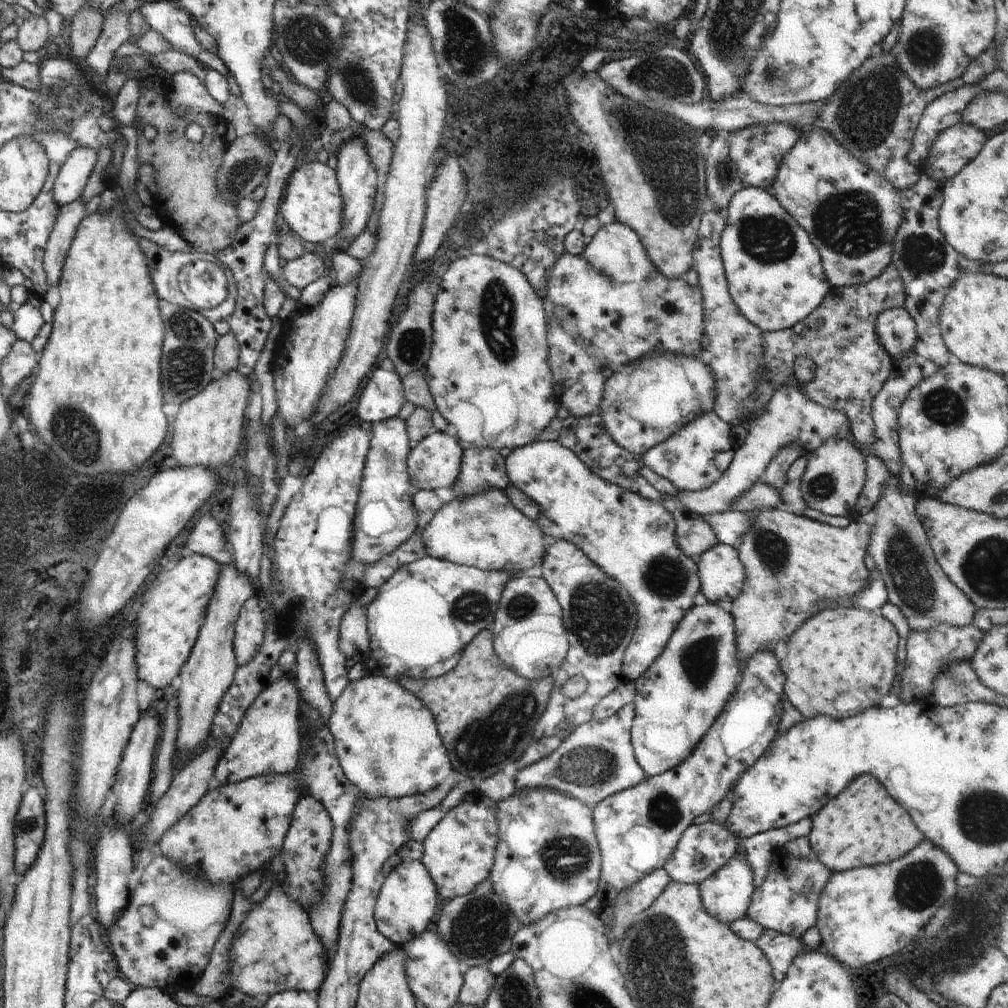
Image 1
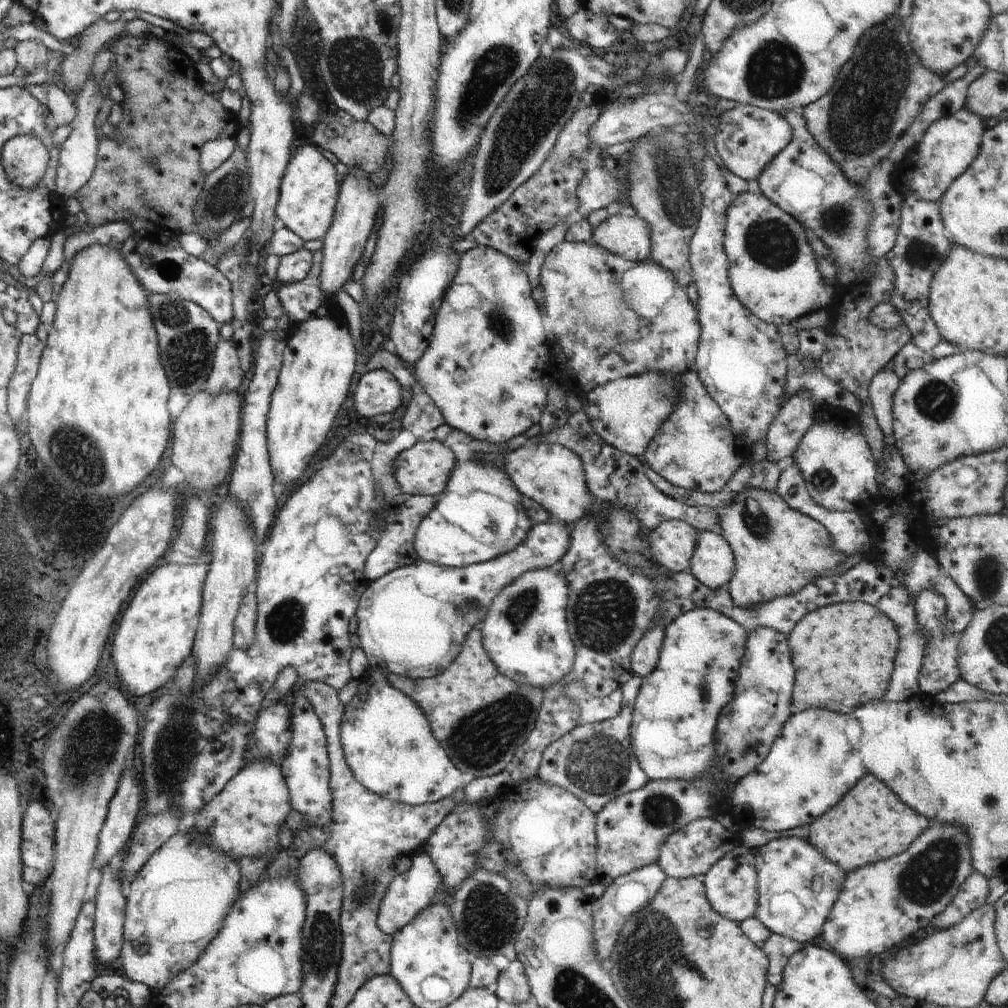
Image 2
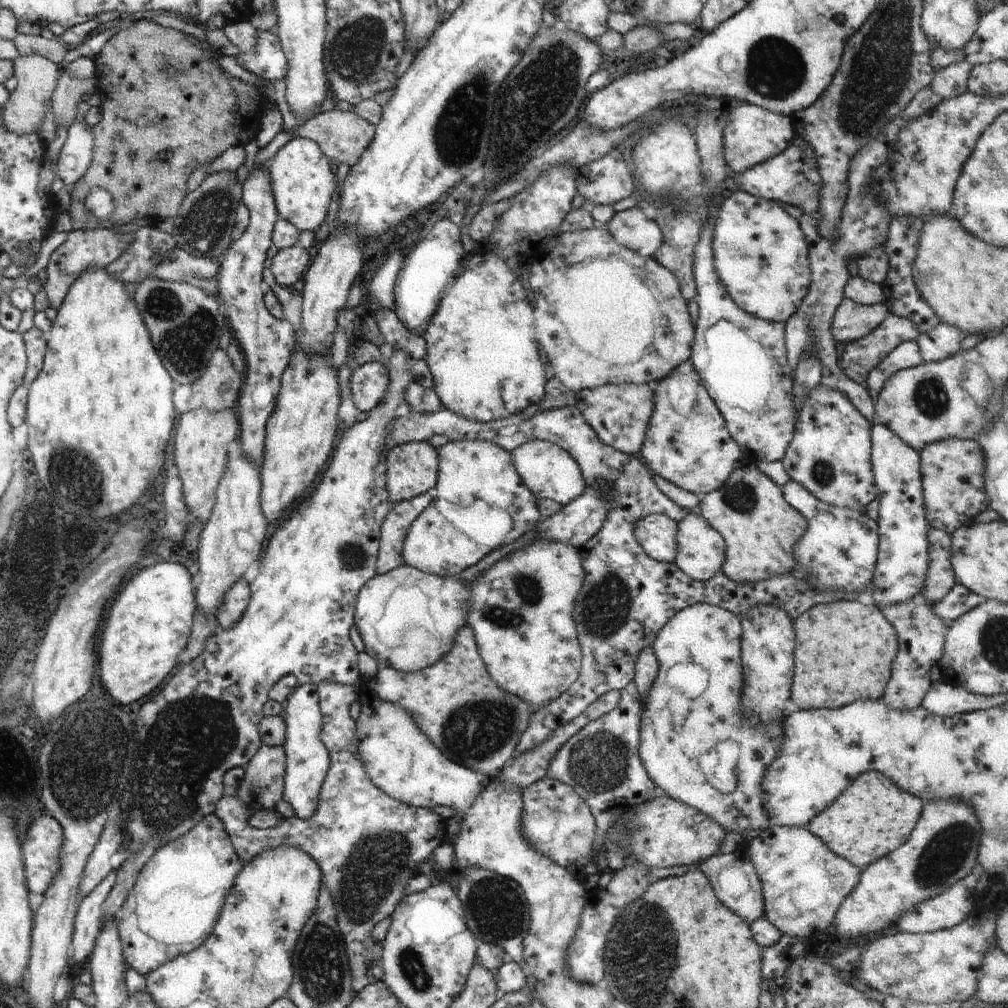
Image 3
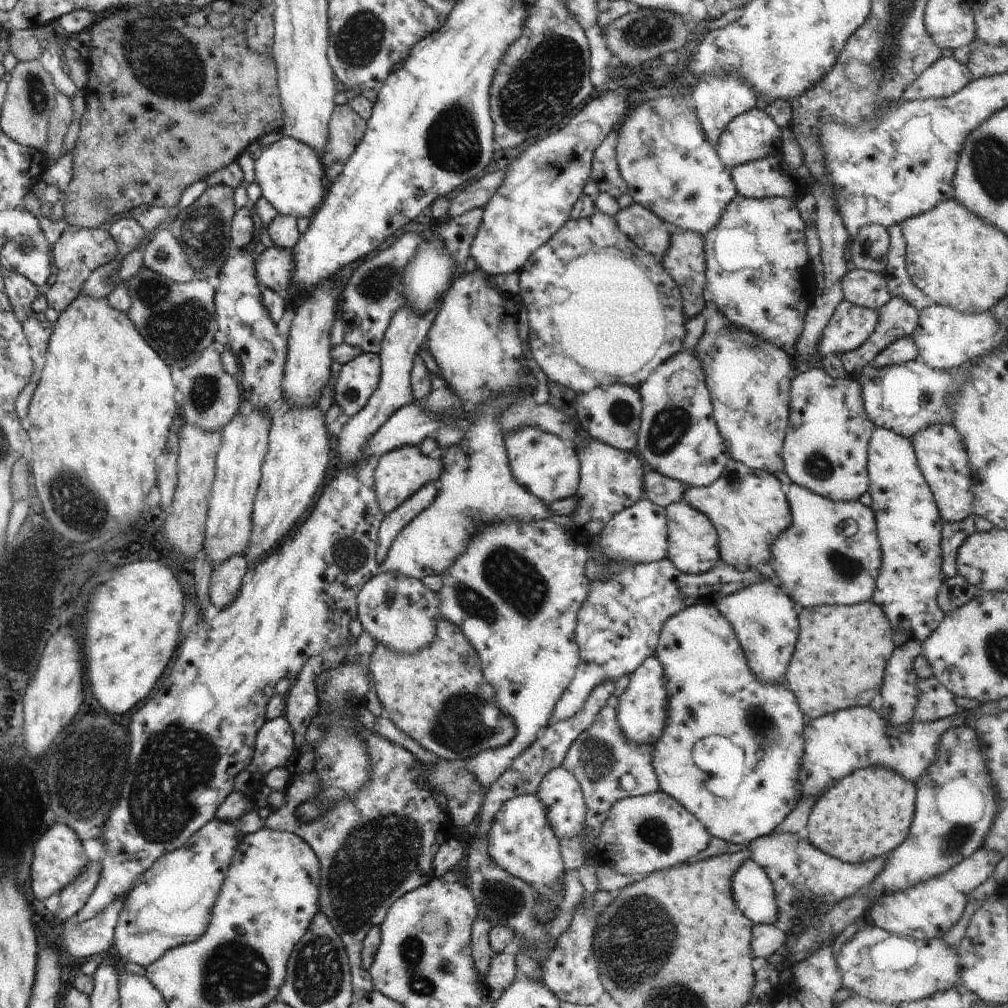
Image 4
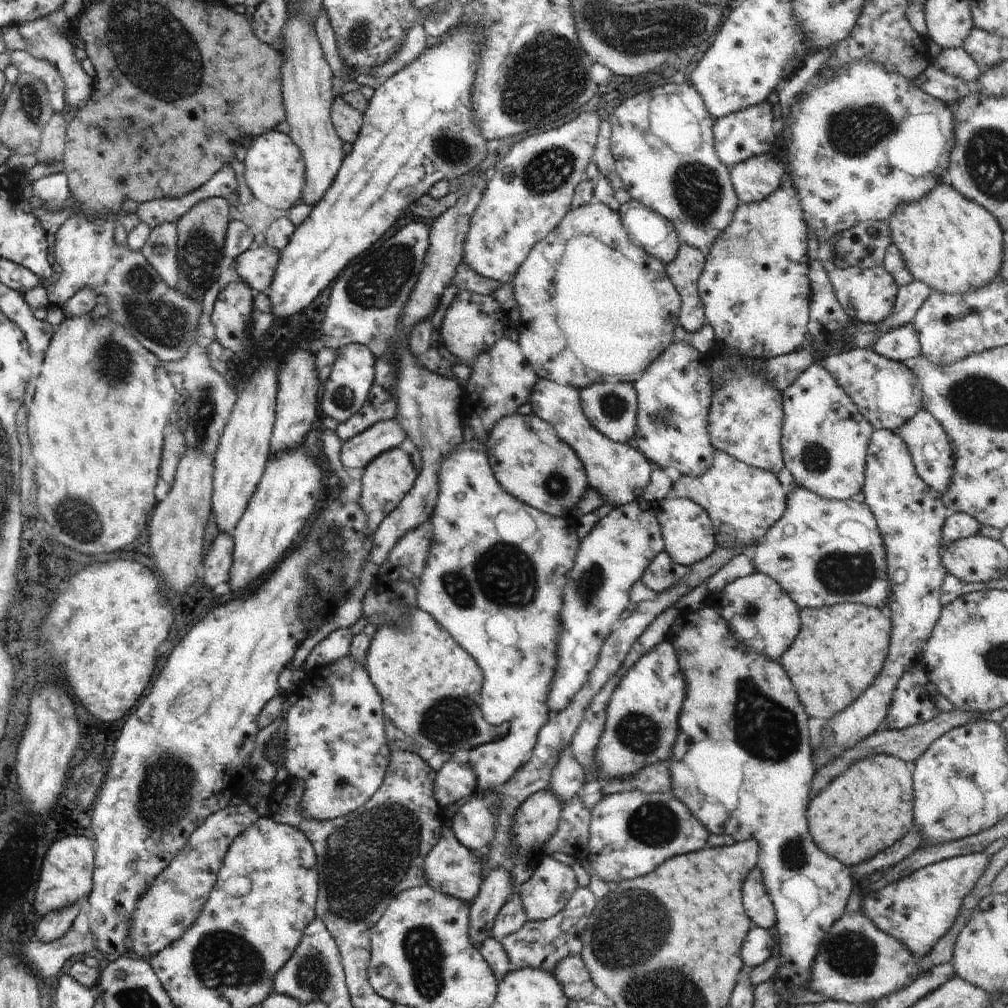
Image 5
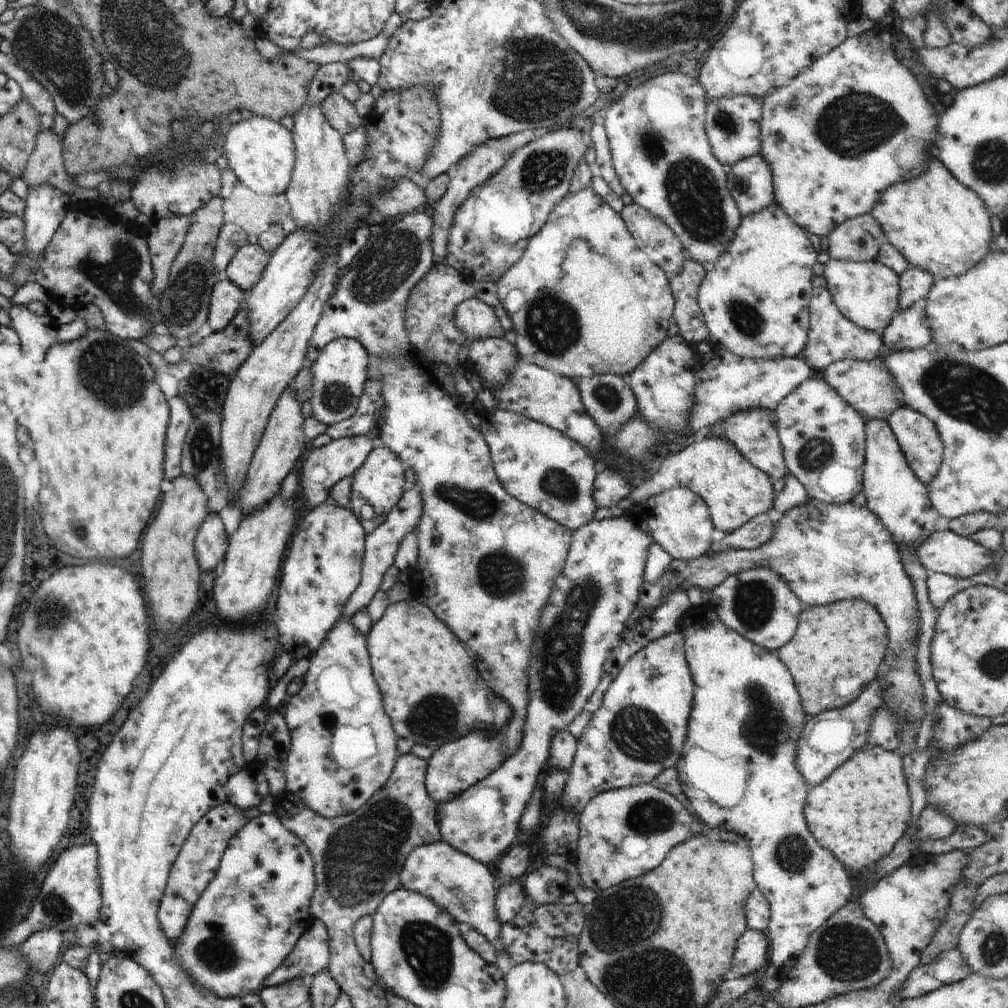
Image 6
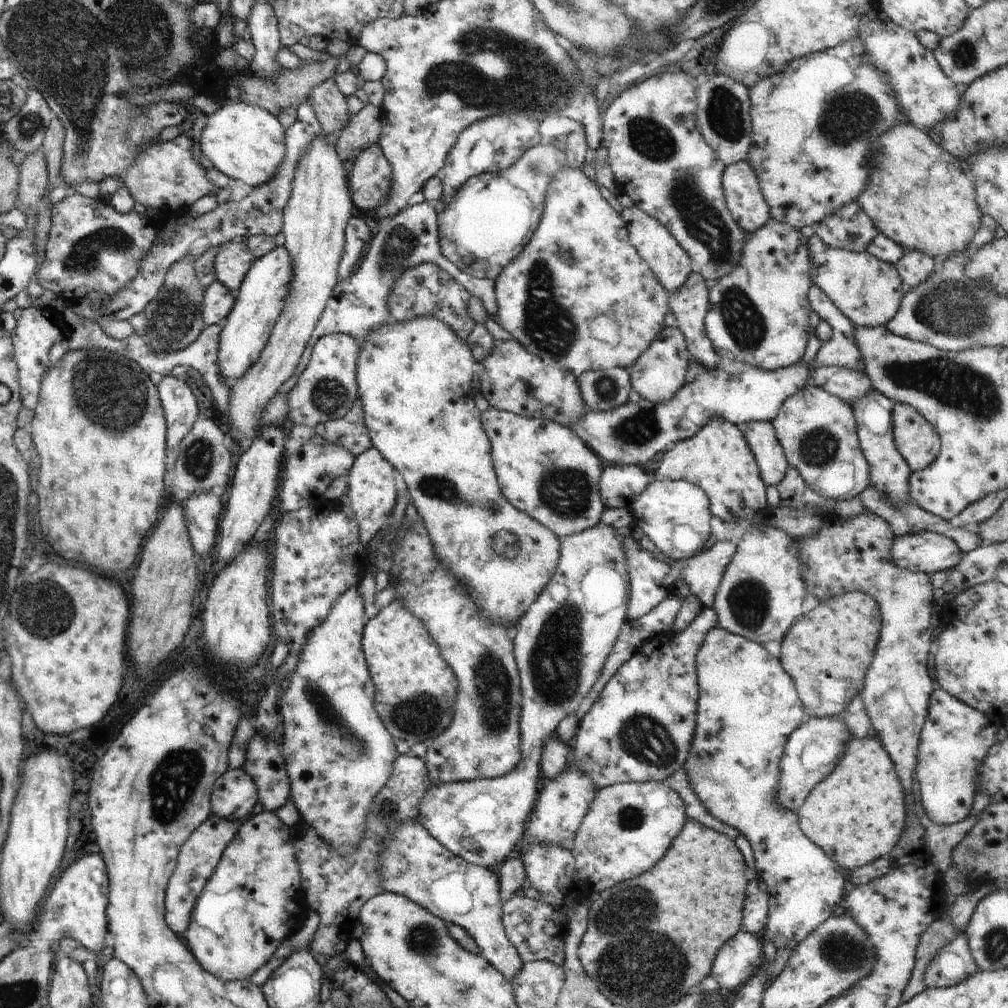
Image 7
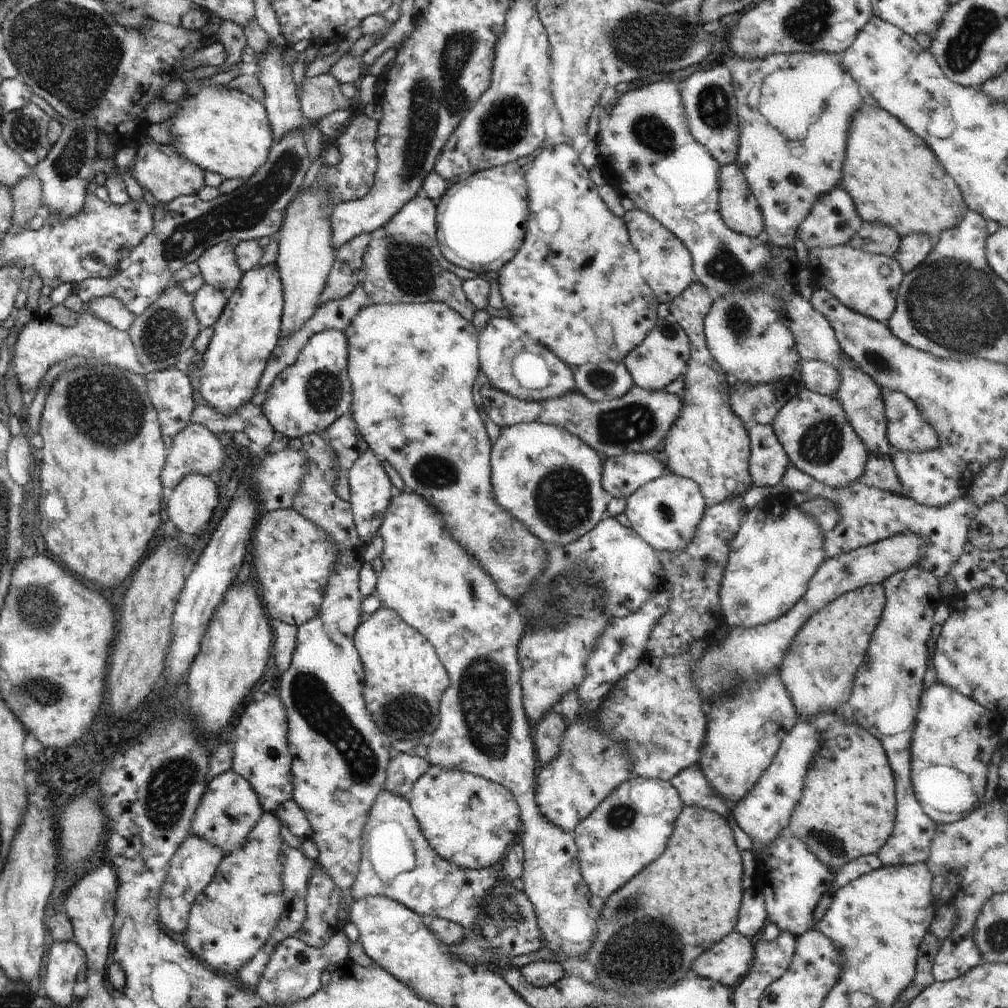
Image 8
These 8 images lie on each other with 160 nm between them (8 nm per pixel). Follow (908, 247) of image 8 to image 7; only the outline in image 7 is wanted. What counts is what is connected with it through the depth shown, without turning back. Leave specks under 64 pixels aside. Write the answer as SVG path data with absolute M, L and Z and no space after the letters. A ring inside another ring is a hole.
M907 251L895 264L905 290L910 290L925 281L939 261L939 258L926 256L920 251Z

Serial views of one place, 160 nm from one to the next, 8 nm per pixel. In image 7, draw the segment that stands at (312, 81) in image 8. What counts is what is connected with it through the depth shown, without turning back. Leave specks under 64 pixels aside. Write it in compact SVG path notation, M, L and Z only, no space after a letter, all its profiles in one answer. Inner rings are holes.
M334 77L327 78L311 90L309 100L315 115L326 134L338 134L350 120L346 97L334 82Z

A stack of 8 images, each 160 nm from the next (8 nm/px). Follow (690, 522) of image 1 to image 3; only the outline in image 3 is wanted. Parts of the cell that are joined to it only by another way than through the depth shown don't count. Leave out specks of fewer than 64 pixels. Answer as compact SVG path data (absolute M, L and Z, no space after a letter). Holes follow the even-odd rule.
M648 514L632 526L634 538L646 556L654 561L674 563L676 558L676 522L668 516Z

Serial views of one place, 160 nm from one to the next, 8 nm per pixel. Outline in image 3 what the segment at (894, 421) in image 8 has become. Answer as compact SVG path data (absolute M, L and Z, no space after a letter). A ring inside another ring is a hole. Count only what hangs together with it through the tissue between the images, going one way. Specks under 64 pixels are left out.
M948 438L926 444L919 454L926 520L936 530L952 533L970 522L988 506L984 494L984 456L972 439Z

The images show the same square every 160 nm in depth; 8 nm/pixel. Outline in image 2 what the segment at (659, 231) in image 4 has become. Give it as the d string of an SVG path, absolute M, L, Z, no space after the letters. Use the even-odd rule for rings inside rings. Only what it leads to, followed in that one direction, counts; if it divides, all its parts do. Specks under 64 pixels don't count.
M626 211L609 218L593 228L591 241L598 246L604 246L608 252L612 252L629 262L644 263L651 261L652 240L650 240L650 226L646 220L638 218Z

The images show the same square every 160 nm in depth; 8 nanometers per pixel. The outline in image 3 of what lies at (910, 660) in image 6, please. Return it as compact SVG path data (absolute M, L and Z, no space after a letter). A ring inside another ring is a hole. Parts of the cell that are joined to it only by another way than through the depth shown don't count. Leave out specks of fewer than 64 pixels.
M790 479L781 490L786 503L808 522L806 532L792 548L794 560L798 562L800 569L808 573L804 582L810 582L810 586L818 588L818 592L866 590L873 582L878 556L877 522L864 512L821 502L794 480Z

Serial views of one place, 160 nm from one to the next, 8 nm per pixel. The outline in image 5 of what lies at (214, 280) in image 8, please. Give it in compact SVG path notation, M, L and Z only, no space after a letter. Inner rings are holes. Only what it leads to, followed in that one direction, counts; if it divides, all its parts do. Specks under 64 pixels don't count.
M262 244L237 256L236 272L252 290L269 295L279 260L278 249Z

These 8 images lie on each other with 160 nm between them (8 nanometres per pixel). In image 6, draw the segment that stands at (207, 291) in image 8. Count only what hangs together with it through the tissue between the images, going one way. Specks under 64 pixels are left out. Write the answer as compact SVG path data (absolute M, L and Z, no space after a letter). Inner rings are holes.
M228 279L218 281L209 302L208 324L213 332L223 331L240 308L244 306L246 293Z

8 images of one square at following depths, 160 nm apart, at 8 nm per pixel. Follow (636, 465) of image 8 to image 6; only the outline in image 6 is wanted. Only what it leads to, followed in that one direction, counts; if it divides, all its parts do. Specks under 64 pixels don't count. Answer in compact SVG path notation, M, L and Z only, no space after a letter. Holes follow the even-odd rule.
M610 468L600 469L593 482L593 499L598 509L616 507L617 502L626 498L631 490L621 473Z

